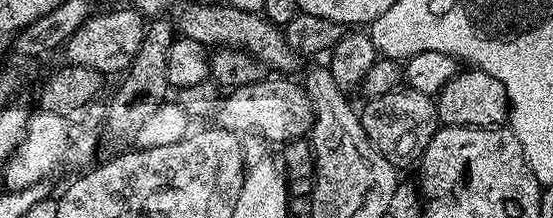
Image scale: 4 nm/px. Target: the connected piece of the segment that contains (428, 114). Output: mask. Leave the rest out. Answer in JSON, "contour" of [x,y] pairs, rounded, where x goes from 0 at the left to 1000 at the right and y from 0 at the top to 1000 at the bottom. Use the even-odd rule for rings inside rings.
{"contour":[[[716,404],[705,431],[664,450],[649,523],[649,560],[656,573],[660,624],[716,771],[729,771],[745,743],[756,748],[765,720],[776,642],[783,642],[787,601],[794,592],[794,509],[783,472],[781,436],[747,422],[734,404]]]}

